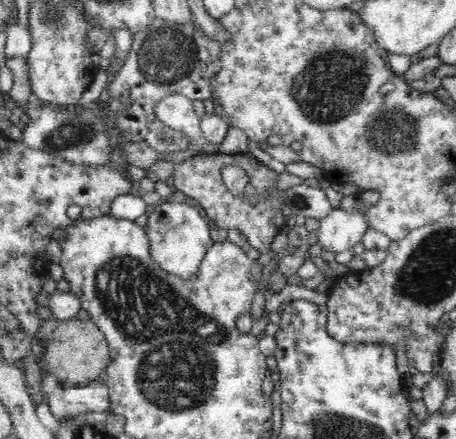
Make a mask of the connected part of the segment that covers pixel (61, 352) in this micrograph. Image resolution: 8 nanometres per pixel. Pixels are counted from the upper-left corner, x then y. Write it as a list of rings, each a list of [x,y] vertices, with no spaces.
[[[73,317],[65,320],[45,320],[40,326],[39,340],[44,344],[45,354],[40,360],[35,358],[35,362],[41,371],[47,371],[47,374],[57,378],[58,386],[90,384],[102,376],[111,360],[106,336],[91,319],[85,321]]]

